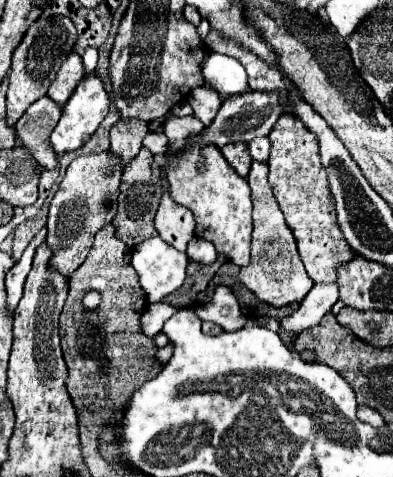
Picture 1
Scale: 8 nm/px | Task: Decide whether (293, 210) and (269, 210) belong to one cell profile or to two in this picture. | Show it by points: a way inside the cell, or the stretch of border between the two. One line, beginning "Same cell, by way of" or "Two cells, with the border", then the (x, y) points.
Two cells, with the border (267, 163), (269, 166), (268, 180), (270, 186), (280, 205), (281, 211), (284, 213), (286, 224), (288, 224), (293, 232), (300, 260), (304, 264)

